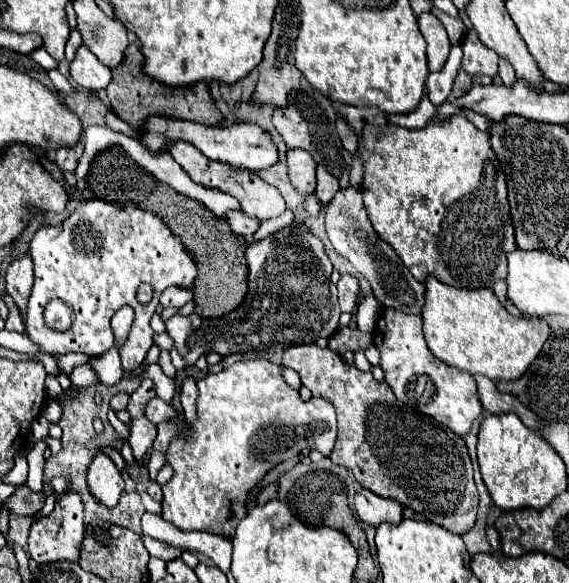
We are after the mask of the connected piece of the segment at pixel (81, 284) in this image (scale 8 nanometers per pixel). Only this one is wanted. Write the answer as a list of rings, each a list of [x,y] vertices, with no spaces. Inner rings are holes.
[[[90,199],[78,203],[74,213],[68,219],[64,219],[60,225],[42,225],[34,233],[34,239],[30,243],[30,255],[34,259],[34,287],[24,315],[24,327],[26,327],[24,335],[54,357],[72,351],[98,357],[114,347],[114,333],[110,327],[112,315],[120,307],[130,305],[134,309],[134,323],[130,327],[126,343],[118,347],[118,353],[122,357],[122,367],[126,373],[136,369],[144,361],[146,353],[154,343],[152,341],[154,331],[150,329],[150,319],[158,307],[160,293],[172,285],[190,289],[196,279],[196,263],[186,251],[186,245],[178,235],[170,231],[170,227],[158,215],[150,211],[142,211],[138,207],[118,207],[102,199]],[[140,283],[150,283],[154,287],[154,297],[148,305],[140,305],[136,301],[136,289]],[[50,299],[60,299],[72,307],[72,325],[68,331],[56,331],[44,323],[44,309]]]

